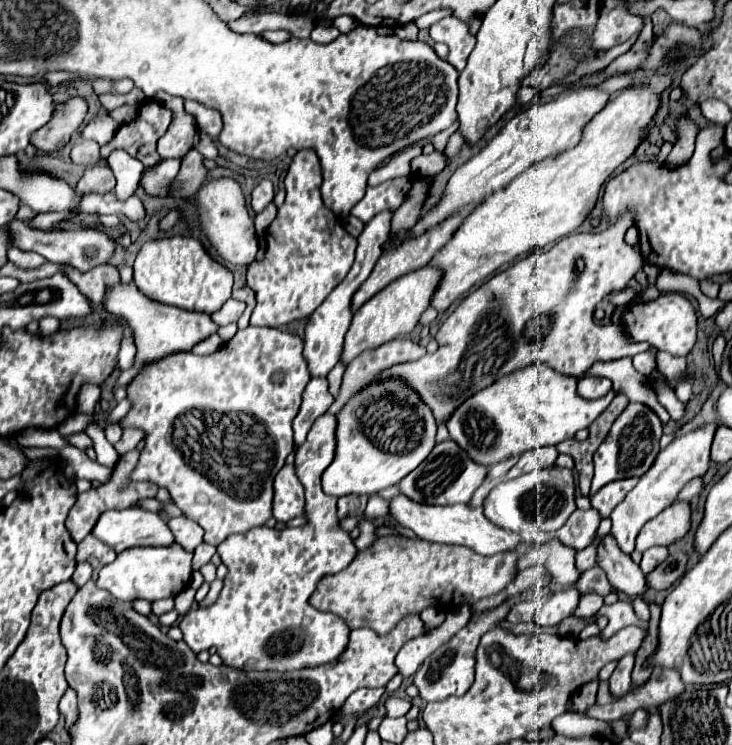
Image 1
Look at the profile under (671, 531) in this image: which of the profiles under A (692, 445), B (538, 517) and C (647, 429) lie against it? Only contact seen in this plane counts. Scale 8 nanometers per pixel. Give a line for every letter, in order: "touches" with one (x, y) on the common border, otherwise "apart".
A: touches (650, 520)
B: apart
C: apart

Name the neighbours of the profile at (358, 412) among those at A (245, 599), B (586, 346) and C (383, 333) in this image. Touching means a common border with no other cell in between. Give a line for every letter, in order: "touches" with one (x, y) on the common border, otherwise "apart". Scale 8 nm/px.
A: touches (330, 462)
B: touches (416, 389)
C: apart

